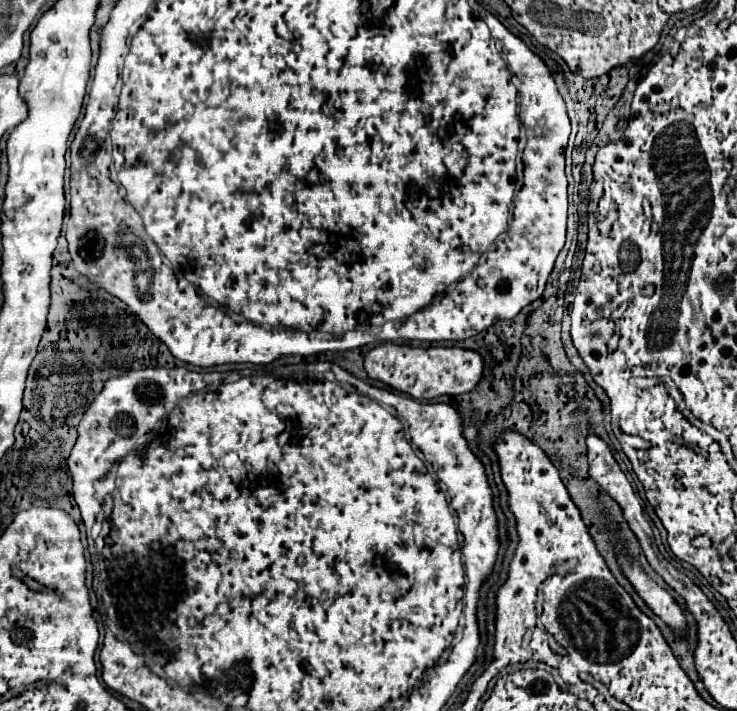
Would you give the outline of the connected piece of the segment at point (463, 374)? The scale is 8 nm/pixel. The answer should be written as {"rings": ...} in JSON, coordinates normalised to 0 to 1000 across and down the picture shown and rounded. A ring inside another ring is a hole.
{"rings":[[[522,482],[495,499],[495,522],[503,533],[520,536],[536,550],[558,553],[560,561],[590,561],[598,556],[626,556],[639,550],[655,525],[650,496],[623,488],[555,488]]]}

